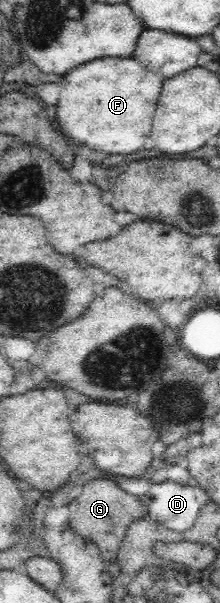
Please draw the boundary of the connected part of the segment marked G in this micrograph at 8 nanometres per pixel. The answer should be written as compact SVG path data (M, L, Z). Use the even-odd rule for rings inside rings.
M96 478L83 483L82 493L69 502L68 526L72 531L90 538L101 552L102 560L108 565L117 562L121 541L127 527L136 519L146 517L148 507L138 500L136 494L120 488L112 479Z

